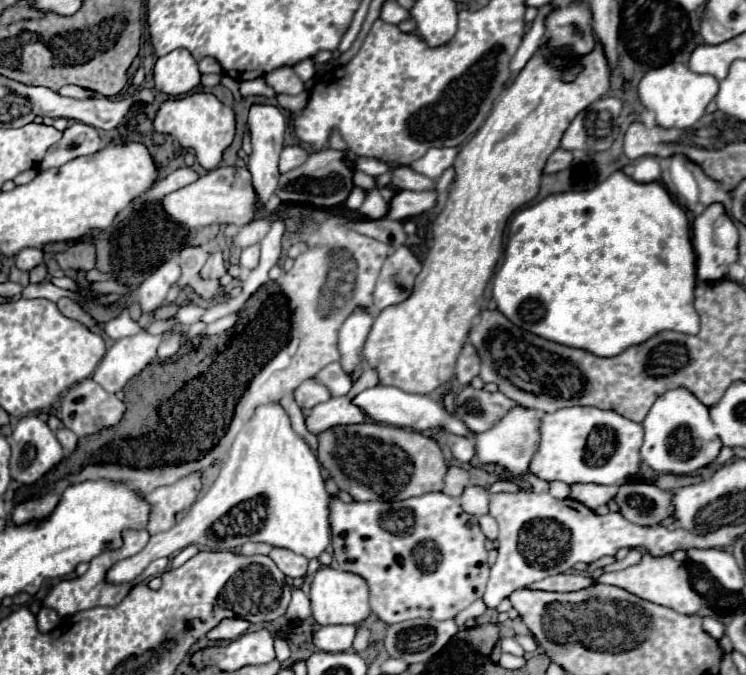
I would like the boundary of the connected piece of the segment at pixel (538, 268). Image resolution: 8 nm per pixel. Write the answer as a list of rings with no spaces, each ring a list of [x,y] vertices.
[[[615,171],[609,179],[595,185],[593,189],[555,193],[535,205],[529,205],[527,209],[521,209],[509,223],[505,259],[493,277],[493,299],[497,303],[497,309],[505,317],[509,317],[513,325],[525,331],[531,331],[539,337],[545,337],[549,341],[585,349],[597,357],[615,357],[633,345],[645,343],[649,337],[661,331],[679,331],[679,333],[691,333],[691,335],[699,333],[699,315],[693,307],[693,299],[695,299],[693,289],[695,289],[695,251],[691,245],[689,219],[685,211],[677,203],[673,205],[671,195],[661,183],[637,183],[623,171]]]

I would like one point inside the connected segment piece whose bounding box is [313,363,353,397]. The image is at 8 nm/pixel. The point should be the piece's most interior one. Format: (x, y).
(332, 376)

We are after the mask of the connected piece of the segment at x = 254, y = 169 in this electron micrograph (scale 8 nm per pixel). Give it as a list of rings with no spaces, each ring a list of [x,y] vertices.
[[[257,103],[251,107],[249,111],[249,129],[251,129],[251,143],[253,143],[253,153],[249,155],[247,167],[253,175],[253,187],[261,199],[261,203],[267,203],[269,195],[275,191],[277,181],[279,181],[279,155],[283,149],[283,133],[285,133],[285,117],[281,115],[281,111],[273,105],[267,103]]]

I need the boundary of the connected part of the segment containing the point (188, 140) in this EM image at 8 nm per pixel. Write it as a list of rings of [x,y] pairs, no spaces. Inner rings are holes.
[[[203,91],[189,93],[181,99],[167,99],[167,101],[159,103],[155,119],[153,119],[153,127],[155,127],[155,131],[169,133],[171,137],[175,137],[181,147],[191,149],[195,153],[199,165],[205,171],[219,167],[227,147],[231,147],[231,143],[235,139],[235,131],[237,131],[235,111],[231,107],[223,105],[213,93],[203,93]]]

